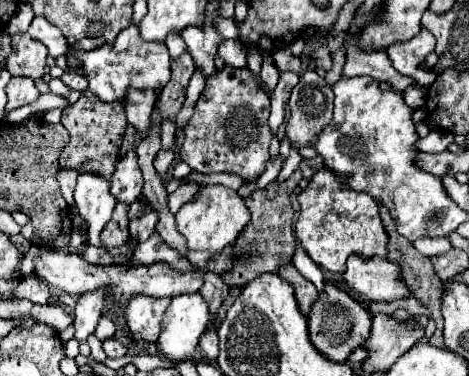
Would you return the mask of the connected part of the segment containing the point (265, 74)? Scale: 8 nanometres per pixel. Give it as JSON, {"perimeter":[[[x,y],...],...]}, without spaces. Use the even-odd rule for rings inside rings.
{"perimeter":[[[263,54],[263,68],[261,68],[259,78],[261,78],[261,82],[265,84],[265,88],[267,88],[269,92],[275,90],[277,80],[279,80],[279,72],[277,72],[277,68],[275,68],[275,64],[273,64],[273,58],[271,58],[269,54]]]}

